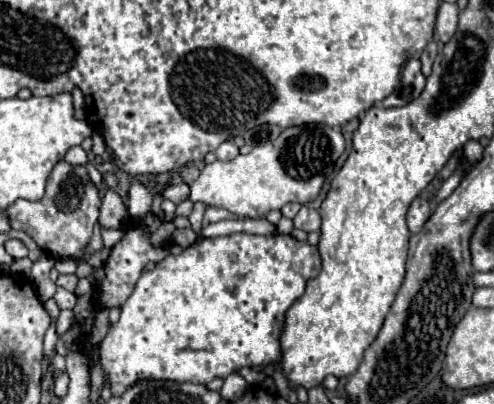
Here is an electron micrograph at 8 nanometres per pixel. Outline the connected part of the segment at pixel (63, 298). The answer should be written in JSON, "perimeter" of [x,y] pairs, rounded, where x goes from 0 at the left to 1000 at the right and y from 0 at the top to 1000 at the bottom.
{"perimeter":[[[117,713],[113,718],[113,728],[109,728],[109,743],[117,748],[117,757],[130,767],[130,762],[150,762],[154,757],[154,728],[146,728],[146,723],[138,723],[138,718],[130,718],[130,713]]]}

